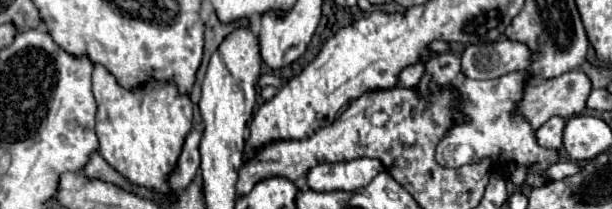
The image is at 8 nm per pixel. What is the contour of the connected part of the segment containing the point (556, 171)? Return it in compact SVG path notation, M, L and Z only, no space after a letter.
M559 161L559 163L555 163L555 165L551 165L551 169L547 169L547 177L551 179L551 181L557 181L557 179L565 179L565 177L569 177L569 175L575 175L575 173L579 173L583 169L583 165L581 163L573 163L573 161Z

